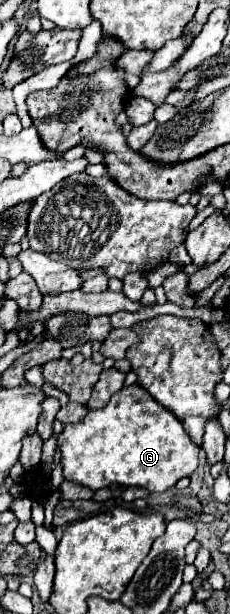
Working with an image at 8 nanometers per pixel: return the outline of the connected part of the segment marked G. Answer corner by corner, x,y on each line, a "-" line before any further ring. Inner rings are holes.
140,384
124,386
100,410
88,410
84,420
66,424
58,436
64,478
80,482
90,490
110,484
140,486
164,492
198,466
198,446
182,428
182,422
164,410

